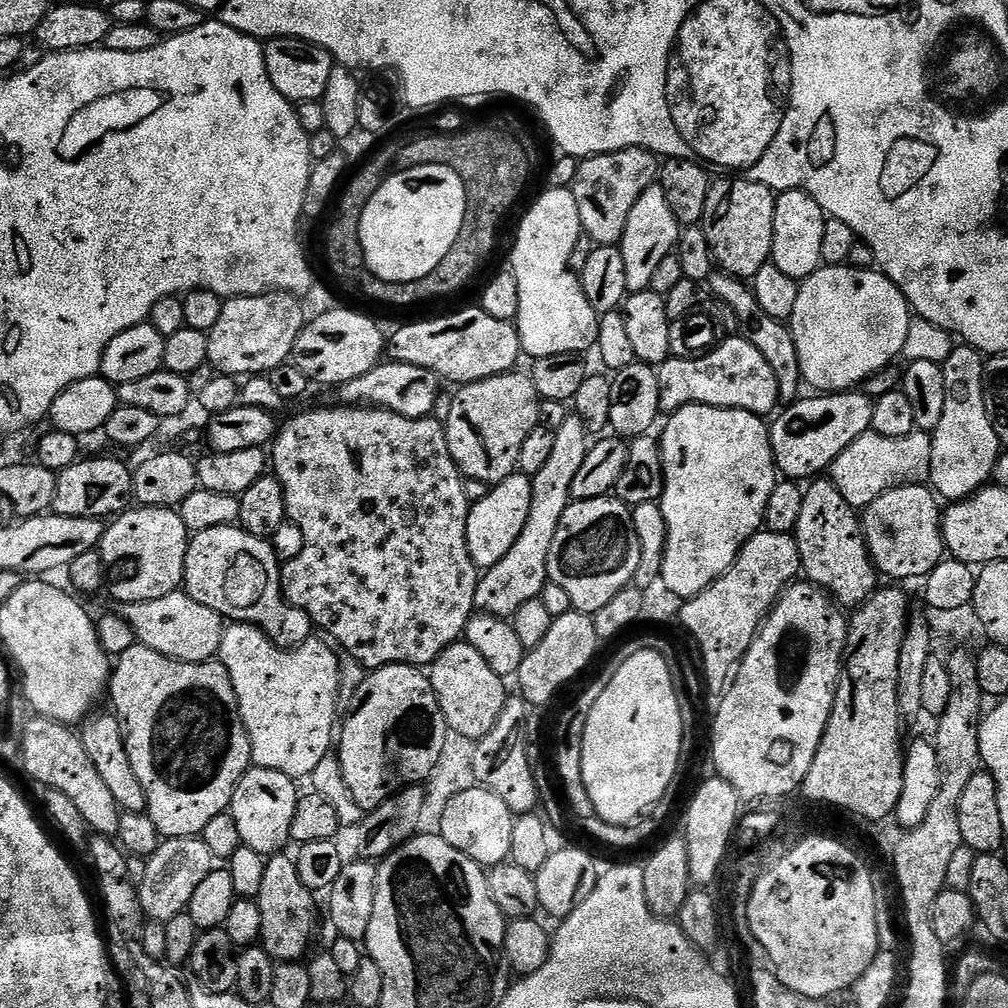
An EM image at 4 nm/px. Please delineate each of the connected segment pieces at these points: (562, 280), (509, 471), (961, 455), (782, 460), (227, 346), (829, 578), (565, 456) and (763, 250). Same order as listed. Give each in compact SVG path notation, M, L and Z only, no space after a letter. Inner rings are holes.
M549 187L548 192L544 192L536 201L532 204L532 209L525 214L520 220L520 229L516 232L516 245L512 248L512 264L510 264L510 271L516 275L516 281L518 282L518 296L520 298L520 309L516 315L514 325L517 330L517 334L520 336L521 346L523 348L523 355L525 357L532 356L533 361L544 360L547 356L572 356L573 354L580 354L576 352L584 352L588 347L597 343L600 335L600 316L593 310L591 302L586 298L584 293L584 286L581 277L577 273L573 272L572 267L572 255L574 250L578 246L578 242L582 238L582 229L580 227L580 211L578 210L578 202L574 198L571 187L566 188L554 188Z
M513 370L502 376L479 380L463 385L457 391L460 393L456 400L460 403L460 412L464 415L465 422L480 435L480 440L484 443L484 452L488 455L488 469L484 476L492 486L501 484L517 471L523 443L532 432L537 431L541 423L542 397L536 391L535 379L531 375L519 376L518 373L519 371Z
M956 346L946 363L950 396L955 403L944 409L942 422L932 436L930 484L948 502L964 500L985 487L1002 451L1000 433L986 399L986 364L983 359L976 359L980 358L975 348Z
M849 390L847 392L834 392L831 394L812 394L809 400L805 398L797 399L795 402L789 403L788 408L784 413L781 411L779 415L775 417L776 421L771 421L770 435L772 437L772 456L776 459L776 467L789 481L795 482L808 482L813 478L819 477L821 474L827 473L832 467L832 463L835 462L840 455L850 447L853 442L860 436L863 436L865 432L869 431L872 426L872 419L874 418L874 400L873 397L868 396L864 390Z
M263 292L260 296L233 296L225 303L218 326L208 333L208 361L217 373L233 378L267 374L289 363L306 315L290 292Z
M816 478L807 485L794 539L800 551L803 575L823 588L837 604L859 606L876 591L878 573L872 555L868 553L861 517L831 479Z
M568 414L560 427L557 427L553 438L553 452L542 470L531 477L534 499L532 501L532 516L524 527L524 532L514 542L510 554L501 564L487 569L479 577L476 586L476 608L491 612L493 616L511 617L526 602L537 599L541 595L544 583L549 583L548 555L554 542L554 534L560 525L562 514L568 508L571 497L571 483L581 469L589 447L590 429L584 423L583 416Z
M737 179L728 197L720 204L712 225L707 225L708 244L712 248L712 259L729 272L732 278L754 278L762 266L772 259L774 242L774 216L777 193L767 183L759 184Z

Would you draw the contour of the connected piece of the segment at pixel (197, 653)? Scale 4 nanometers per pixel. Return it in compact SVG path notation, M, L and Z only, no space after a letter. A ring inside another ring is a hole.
M177 590L166 598L158 598L141 604L129 604L123 609L122 615L132 629L136 631L136 639L144 648L154 650L158 654L168 656L171 660L180 660L183 664L206 664L219 653L226 631L225 617L219 612L210 610L202 602L198 602L187 591Z

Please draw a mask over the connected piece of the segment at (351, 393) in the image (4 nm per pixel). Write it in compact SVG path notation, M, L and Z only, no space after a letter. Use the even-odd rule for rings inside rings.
M396 360L381 362L366 374L354 378L349 384L339 385L339 403L344 406L385 408L394 414L402 414L402 418L423 420L435 413L432 411L440 400L440 384L442 385L441 377L422 366L404 364Z

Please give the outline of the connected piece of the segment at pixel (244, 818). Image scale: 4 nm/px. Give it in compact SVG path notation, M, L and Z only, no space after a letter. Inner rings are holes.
M249 767L232 795L230 815L236 821L243 847L259 852L268 858L279 853L284 843L292 840L292 823L301 793L296 793L297 781L291 776L269 768Z

